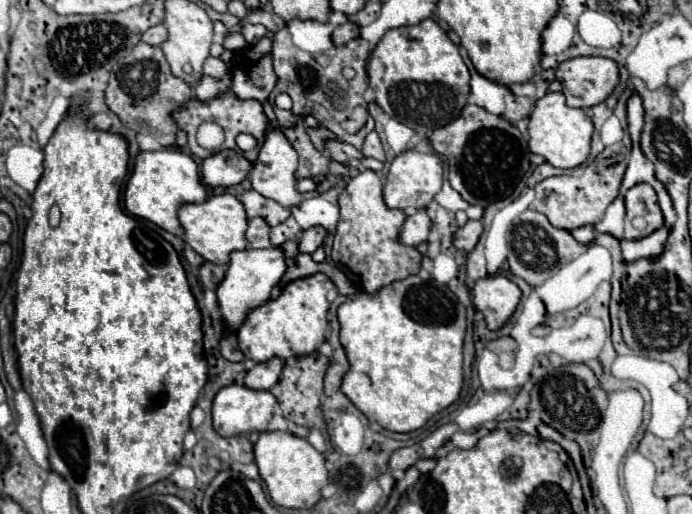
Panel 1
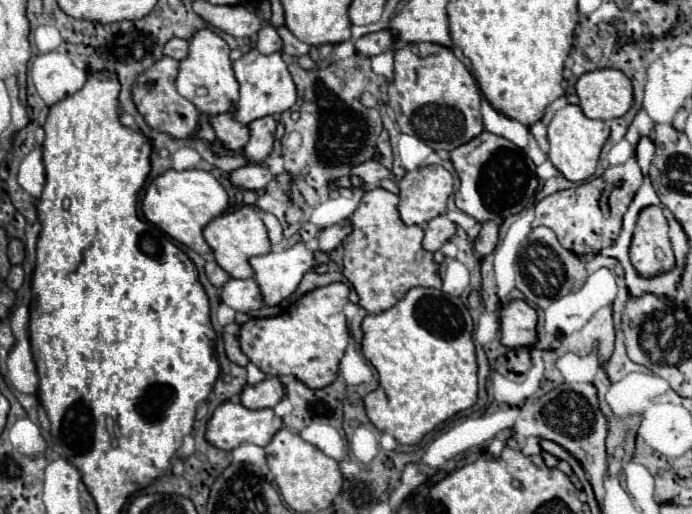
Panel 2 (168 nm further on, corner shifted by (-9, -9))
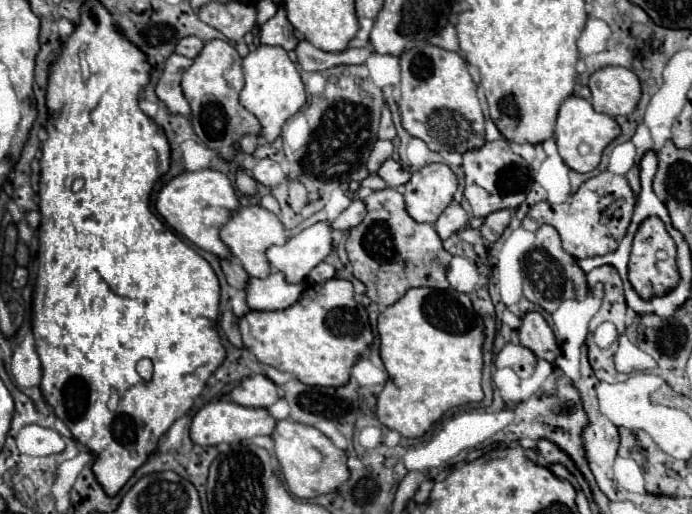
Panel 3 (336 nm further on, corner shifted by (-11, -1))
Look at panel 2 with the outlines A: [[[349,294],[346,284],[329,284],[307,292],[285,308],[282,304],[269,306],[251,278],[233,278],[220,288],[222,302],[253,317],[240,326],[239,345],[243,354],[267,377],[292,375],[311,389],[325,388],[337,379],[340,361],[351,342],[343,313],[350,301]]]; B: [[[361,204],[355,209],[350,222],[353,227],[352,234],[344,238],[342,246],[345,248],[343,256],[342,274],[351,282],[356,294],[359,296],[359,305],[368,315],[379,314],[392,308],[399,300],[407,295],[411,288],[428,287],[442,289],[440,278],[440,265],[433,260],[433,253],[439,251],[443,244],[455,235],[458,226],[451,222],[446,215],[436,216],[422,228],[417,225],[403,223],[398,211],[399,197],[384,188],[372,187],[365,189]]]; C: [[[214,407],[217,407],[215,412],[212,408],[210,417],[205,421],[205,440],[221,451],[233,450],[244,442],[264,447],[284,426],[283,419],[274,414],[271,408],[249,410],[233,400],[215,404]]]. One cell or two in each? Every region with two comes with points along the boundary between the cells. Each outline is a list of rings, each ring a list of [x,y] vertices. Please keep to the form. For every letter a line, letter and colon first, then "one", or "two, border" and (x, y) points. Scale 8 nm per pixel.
A: two, border (285, 308), (269, 317), (253, 318)
B: two, border (423, 228), (422, 245), (432, 253)
C: one

